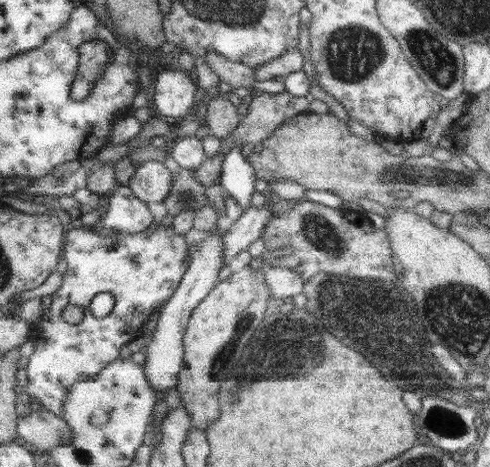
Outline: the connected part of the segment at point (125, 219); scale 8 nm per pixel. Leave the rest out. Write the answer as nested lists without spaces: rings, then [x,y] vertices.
[[[119,185],[114,189],[101,224],[104,228],[136,234],[148,229],[152,224],[152,214],[129,186]]]

